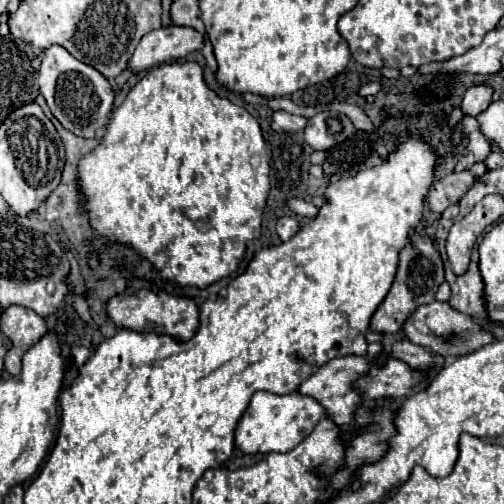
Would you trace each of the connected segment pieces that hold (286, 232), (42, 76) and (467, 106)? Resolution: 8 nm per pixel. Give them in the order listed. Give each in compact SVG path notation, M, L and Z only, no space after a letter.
M280 217L278 223L276 223L276 231L278 231L282 241L288 241L300 231L300 225L298 225L298 221L294 217Z
M52 45L44 51L44 59L36 81L54 117L62 123L64 129L72 131L74 135L94 137L96 131L108 123L112 103L114 103L114 91L108 79L102 77L94 67L72 57L64 47Z
M488 85L472 87L472 89L466 91L466 95L464 95L462 111L464 111L466 115L476 117L476 115L480 115L482 111L488 109L490 101L492 101L492 87L488 87Z

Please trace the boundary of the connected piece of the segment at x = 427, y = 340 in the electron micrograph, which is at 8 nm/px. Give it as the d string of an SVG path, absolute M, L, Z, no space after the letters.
M428 303L424 307L418 307L402 325L402 331L406 337L420 347L430 347L432 353L438 355L466 355L482 345L488 345L494 341L490 331L484 331L480 325L476 325L468 315L452 309L448 303Z

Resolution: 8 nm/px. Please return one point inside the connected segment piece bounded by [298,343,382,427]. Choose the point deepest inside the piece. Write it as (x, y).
(329, 386)

